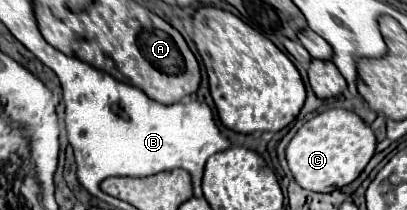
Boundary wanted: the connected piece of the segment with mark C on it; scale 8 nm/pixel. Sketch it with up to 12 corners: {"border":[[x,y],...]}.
{"border":[[352,111],[306,121],[286,147],[302,189],[352,183],[376,149]]}

